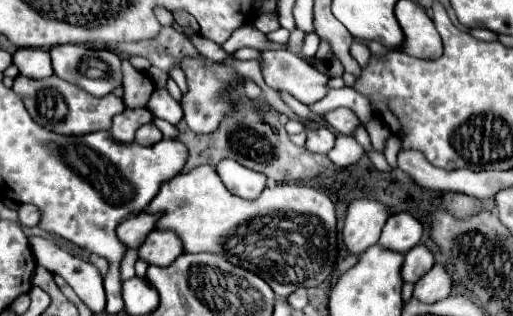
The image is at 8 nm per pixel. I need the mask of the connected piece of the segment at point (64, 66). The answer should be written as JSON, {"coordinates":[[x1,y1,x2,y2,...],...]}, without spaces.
{"coordinates":[[63,44,63,46,53,46,49,54,53,70,59,78,79,86,81,90,93,96,105,96,113,92,113,88,121,86,121,58,111,50,91,50,81,44]]}

